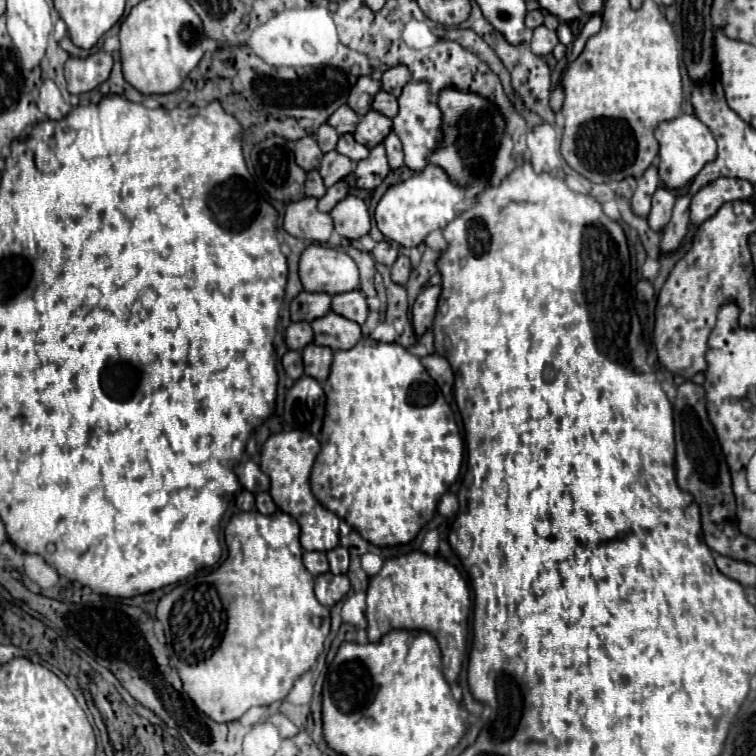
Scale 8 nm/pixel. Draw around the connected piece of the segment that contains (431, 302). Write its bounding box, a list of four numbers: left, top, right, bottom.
[412,285,442,337]

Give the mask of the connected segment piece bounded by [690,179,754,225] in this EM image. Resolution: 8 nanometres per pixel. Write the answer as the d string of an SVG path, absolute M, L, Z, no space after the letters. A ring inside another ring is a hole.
M716 179L714 183L700 189L690 199L690 221L692 225L704 223L724 201L738 201L738 199L750 199L754 193L752 185L748 181L740 179Z

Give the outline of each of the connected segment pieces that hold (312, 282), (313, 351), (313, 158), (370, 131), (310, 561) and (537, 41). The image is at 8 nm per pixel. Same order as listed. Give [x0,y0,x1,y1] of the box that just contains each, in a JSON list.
[[298,245,358,295],[302,345,332,383],[294,135,324,171],[354,109,392,149],[304,551,328,577],[530,25,558,55]]

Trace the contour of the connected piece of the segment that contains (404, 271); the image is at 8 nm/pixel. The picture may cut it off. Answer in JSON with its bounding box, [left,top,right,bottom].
[390,255,412,285]

